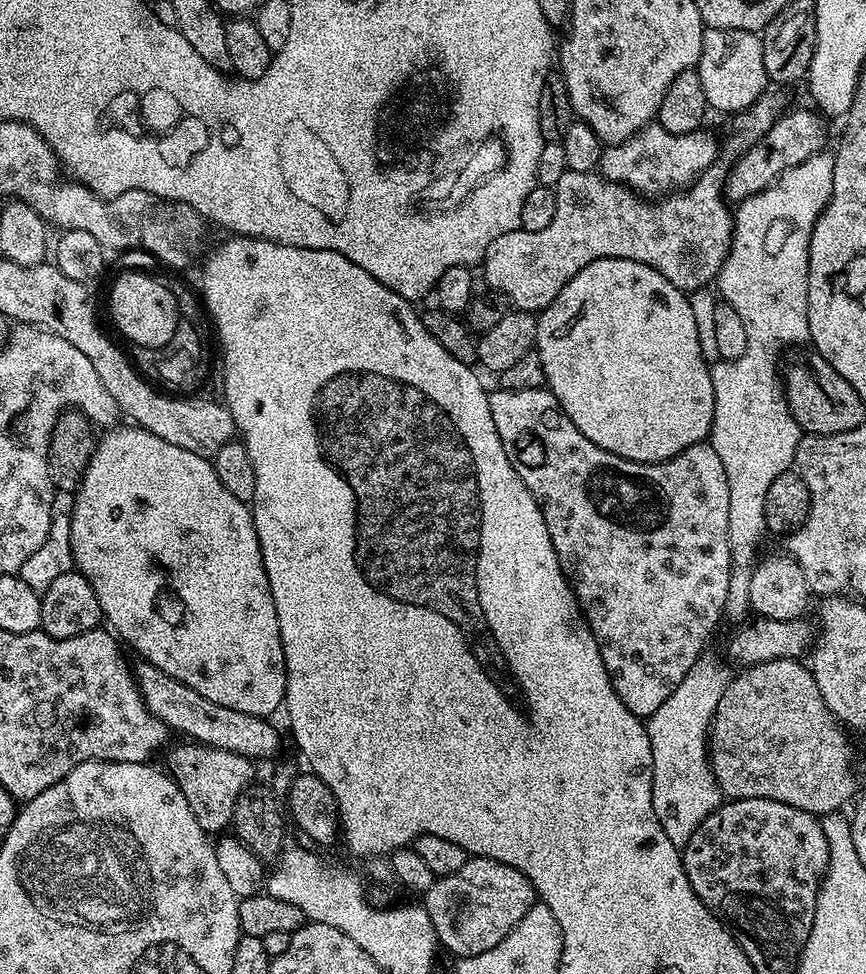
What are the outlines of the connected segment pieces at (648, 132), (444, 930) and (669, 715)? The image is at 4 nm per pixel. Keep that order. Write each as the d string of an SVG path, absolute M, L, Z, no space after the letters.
M658 122L647 124L629 140L607 145L600 159L599 173L605 180L613 180L631 188L645 198L663 198L687 189L711 164L718 160L718 140L707 130L690 134L670 134Z
M474 856L458 874L437 878L434 886L423 893L422 907L430 914L439 947L453 952L456 958L463 958L486 954L486 950L498 946L498 942L526 918L537 900L534 886L526 874L514 866L494 862L485 856Z
M711 654L700 657L698 662L682 678L680 685L654 710L654 714L647 717L646 727L650 738L650 750L652 751L652 805L654 816L658 822L662 822L662 830L666 830L666 838L678 846L690 842L694 830L702 826L702 822L710 815L715 808L722 803L722 793L716 784L712 773L712 764L708 760L708 734L712 731L712 719L718 710L718 702L726 690L730 679L730 672L727 672Z

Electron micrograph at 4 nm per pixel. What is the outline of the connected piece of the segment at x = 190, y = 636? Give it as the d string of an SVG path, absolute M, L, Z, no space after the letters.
M139 426L120 427L113 427L99 437L84 471L84 481L75 493L76 505L70 508L70 546L75 571L83 574L94 586L94 594L98 594L107 627L129 649L132 647L143 663L158 666L162 674L170 674L170 678L181 680L186 686L198 690L202 698L218 702L218 706L230 706L230 710L265 718L271 717L271 712L279 713L286 694L286 662L282 654L282 638L278 634L278 610L270 594L270 582L266 578L266 566L262 562L262 550L252 521L251 507L234 498L234 494L230 494L230 490L218 482L218 474L209 457L182 450L182 446L174 446L174 442L166 442L166 438L158 438Z

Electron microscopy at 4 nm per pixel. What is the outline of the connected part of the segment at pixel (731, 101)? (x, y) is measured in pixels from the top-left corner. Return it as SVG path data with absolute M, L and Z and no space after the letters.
M708 28L704 34L698 71L702 78L702 90L706 90L709 109L739 114L749 108L759 96L765 95L770 81L764 61L764 41L757 33Z

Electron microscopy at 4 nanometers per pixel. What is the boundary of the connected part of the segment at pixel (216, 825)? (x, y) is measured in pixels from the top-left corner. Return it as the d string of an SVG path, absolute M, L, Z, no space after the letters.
M180 743L184 744L167 749L167 752L169 751L168 765L166 765L168 775L176 781L176 785L190 802L190 810L194 810L194 818L198 818L198 826L202 826L204 832L227 833L238 798L255 781L252 779L256 776L257 765L242 754L209 748L207 744Z

